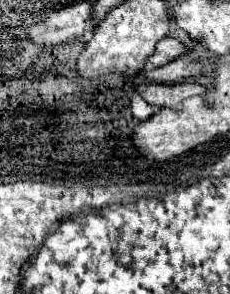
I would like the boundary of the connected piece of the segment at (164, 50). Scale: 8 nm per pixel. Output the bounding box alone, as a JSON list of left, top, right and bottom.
[150,36,188,66]

